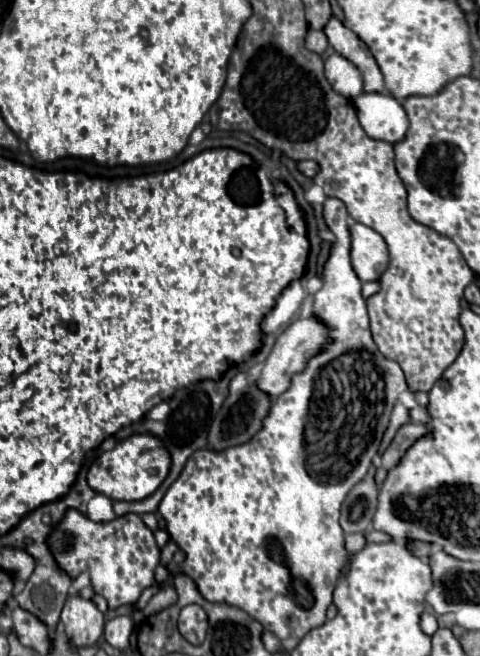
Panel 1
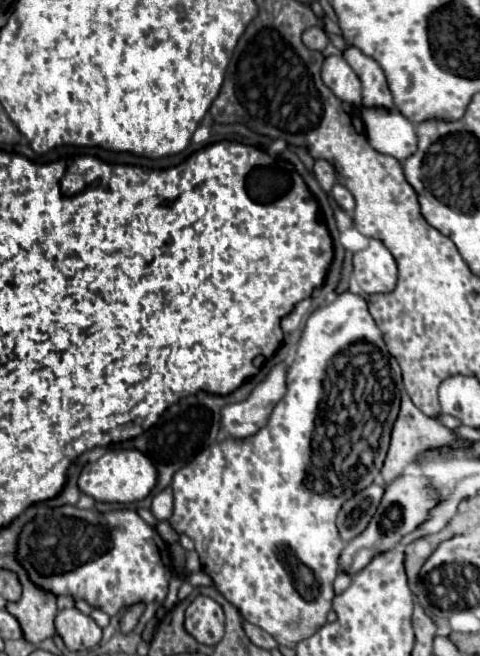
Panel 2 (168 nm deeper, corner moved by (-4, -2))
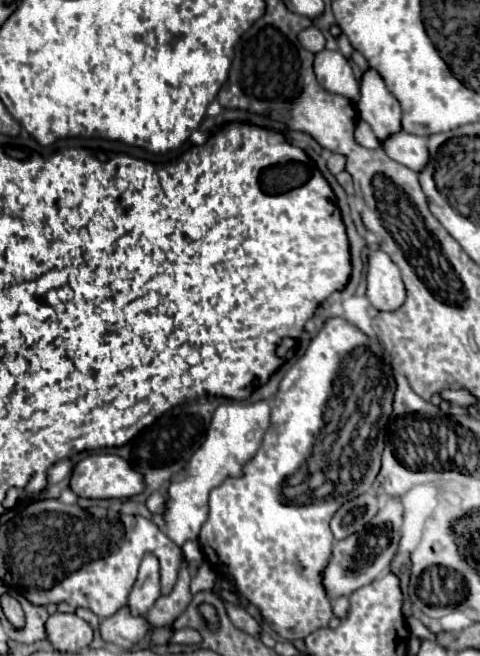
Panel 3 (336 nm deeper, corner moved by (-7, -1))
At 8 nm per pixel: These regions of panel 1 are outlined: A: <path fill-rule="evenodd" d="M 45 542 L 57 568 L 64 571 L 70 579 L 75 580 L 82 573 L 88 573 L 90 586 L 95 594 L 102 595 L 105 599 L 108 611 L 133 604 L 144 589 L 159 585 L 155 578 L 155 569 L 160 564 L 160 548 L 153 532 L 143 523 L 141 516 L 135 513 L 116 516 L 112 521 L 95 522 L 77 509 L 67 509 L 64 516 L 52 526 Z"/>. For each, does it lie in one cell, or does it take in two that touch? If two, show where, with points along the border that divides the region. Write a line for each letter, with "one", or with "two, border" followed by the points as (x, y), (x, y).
A: one

